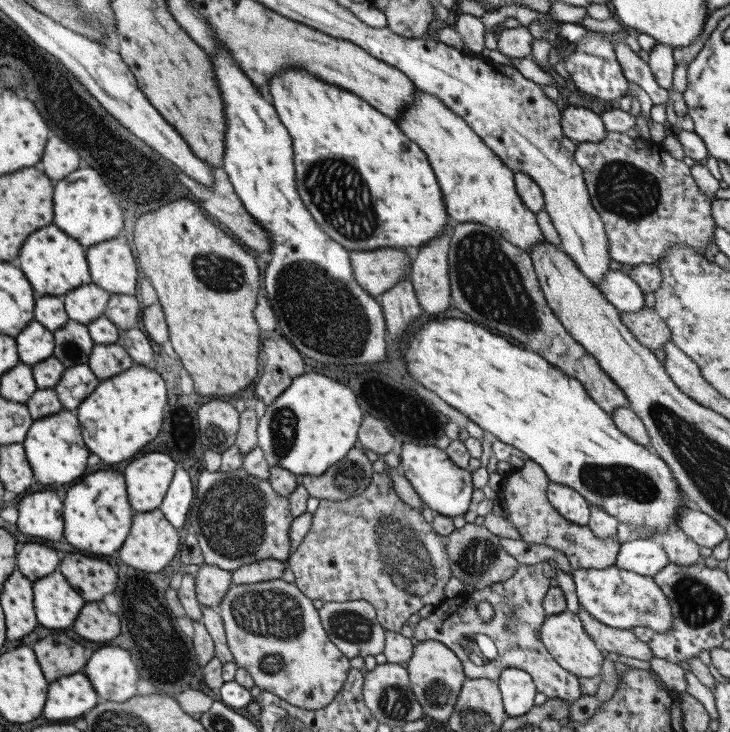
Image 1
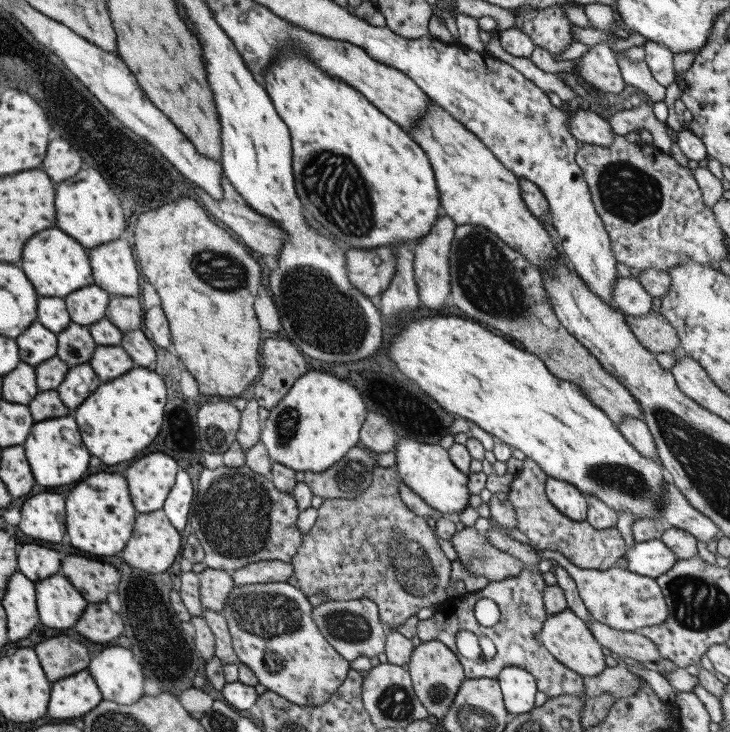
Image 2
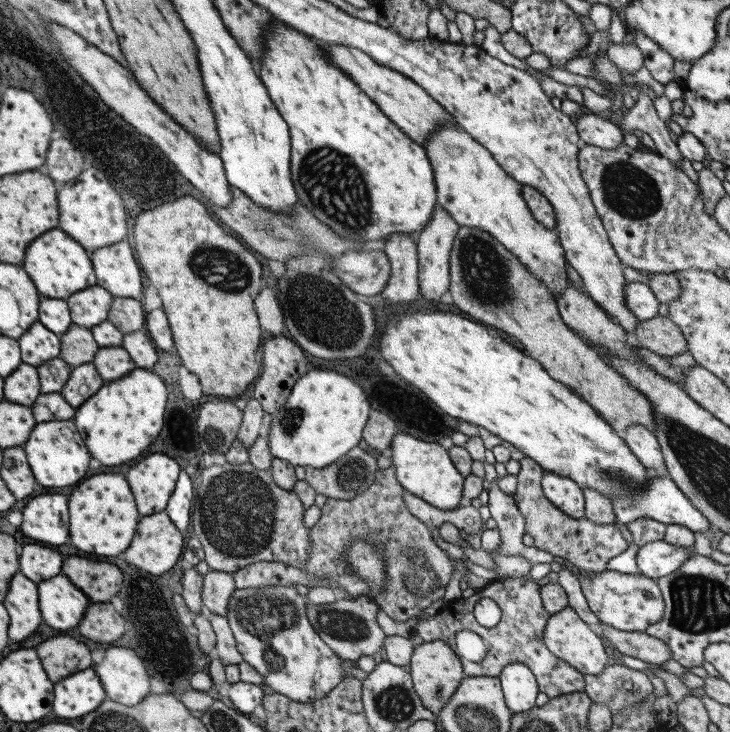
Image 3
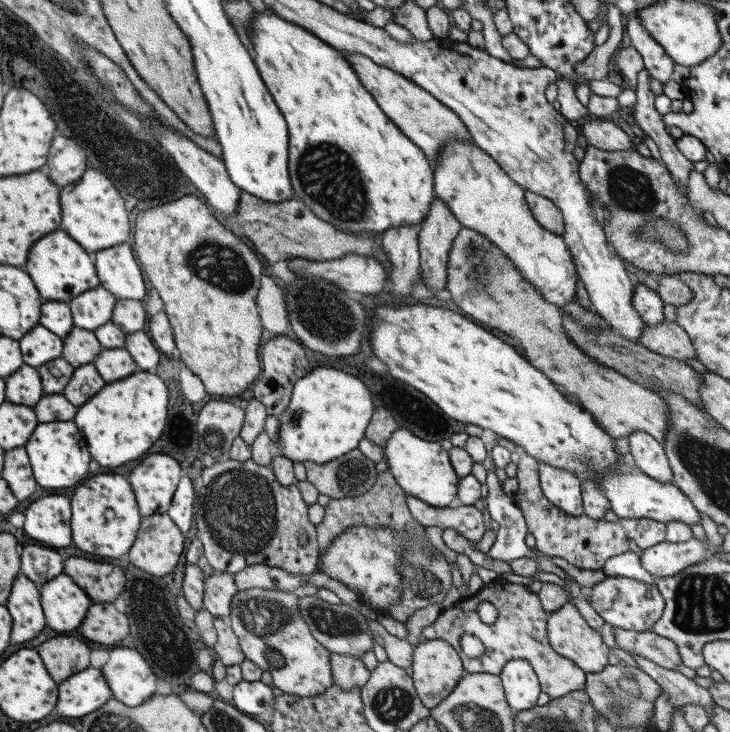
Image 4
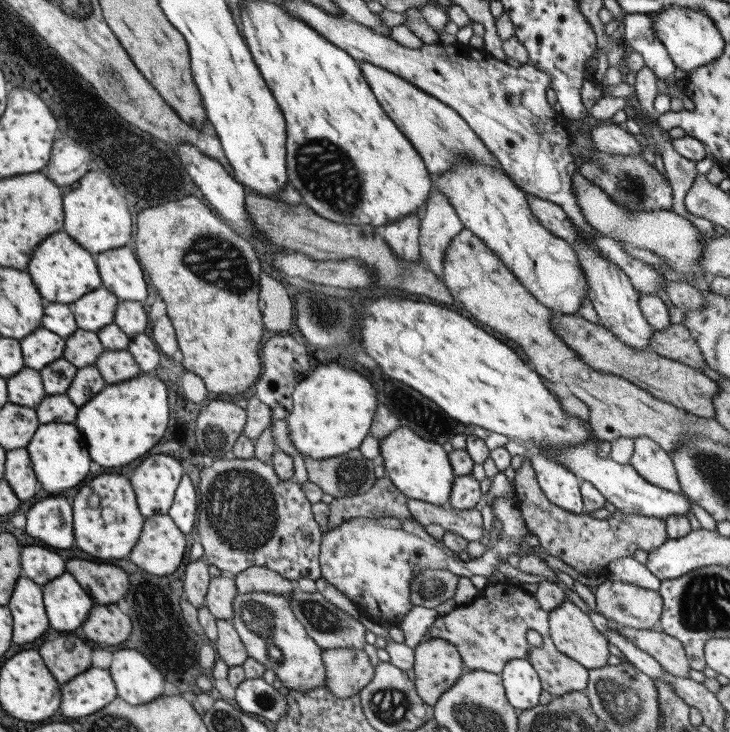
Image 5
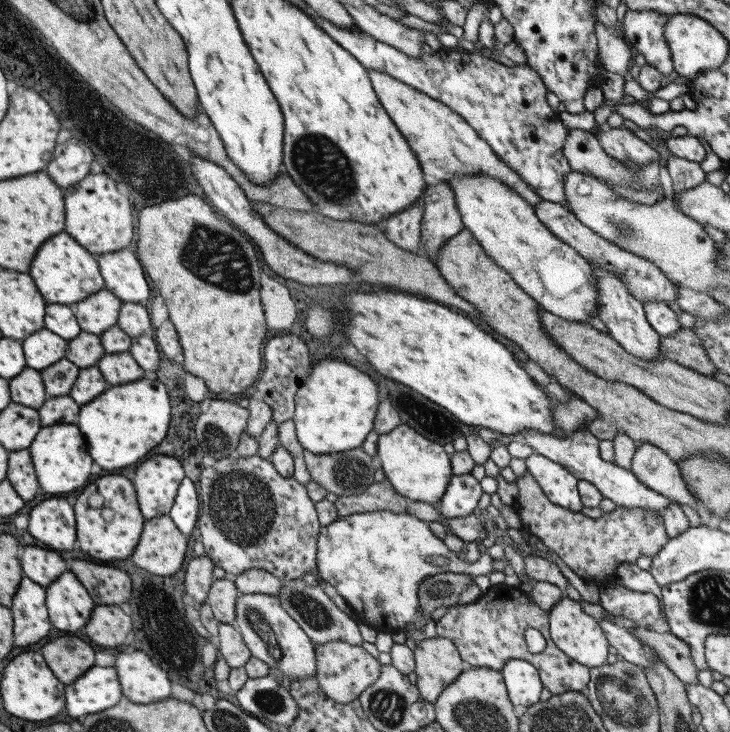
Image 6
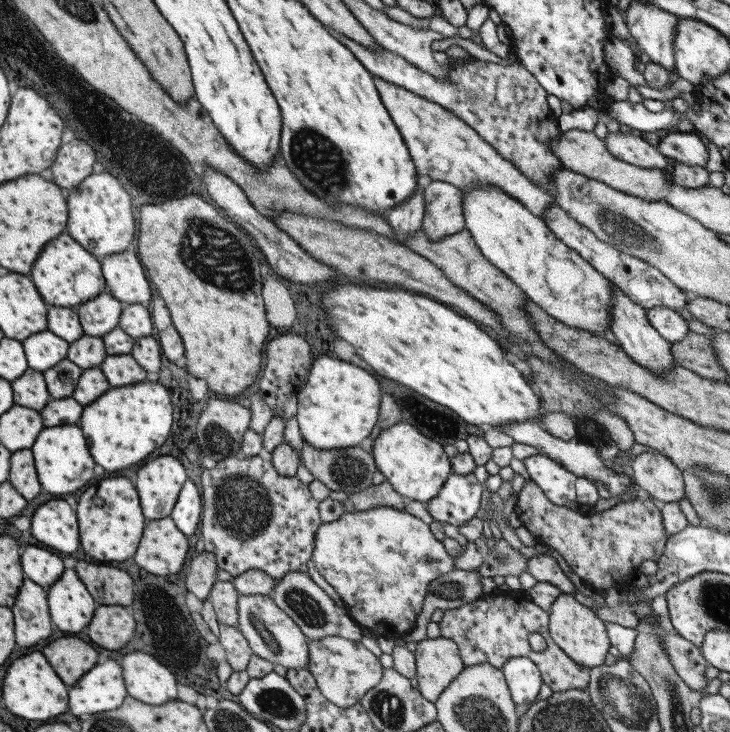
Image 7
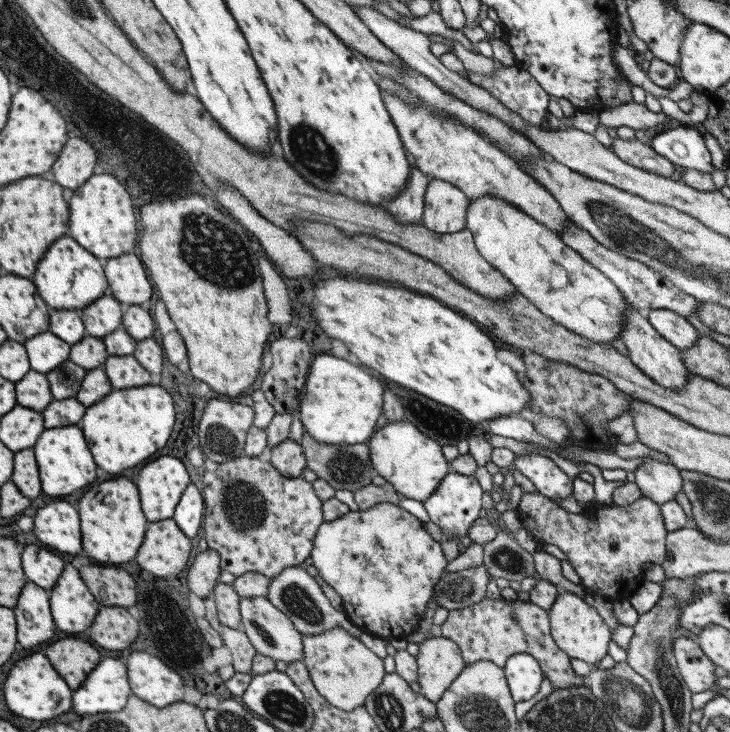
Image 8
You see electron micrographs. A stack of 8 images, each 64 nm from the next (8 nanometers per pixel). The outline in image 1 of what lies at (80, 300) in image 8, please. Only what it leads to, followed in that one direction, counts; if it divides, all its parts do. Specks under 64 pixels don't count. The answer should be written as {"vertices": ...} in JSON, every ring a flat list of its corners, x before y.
{"vertices":[[46,226,32,232,20,248,20,270,24,272,37,295,63,297,70,290,92,282,85,249,79,242,60,232,56,226]]}

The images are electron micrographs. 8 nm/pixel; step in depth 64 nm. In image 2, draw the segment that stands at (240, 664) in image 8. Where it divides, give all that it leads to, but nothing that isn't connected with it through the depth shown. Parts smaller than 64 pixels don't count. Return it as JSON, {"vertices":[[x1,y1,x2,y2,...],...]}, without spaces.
{"vertices":[[204,609,203,616,206,624,210,627,215,638,215,656,218,657,223,664,239,664,238,656,234,652,232,646,232,636,228,630,226,618,222,612,216,612,210,609]]}

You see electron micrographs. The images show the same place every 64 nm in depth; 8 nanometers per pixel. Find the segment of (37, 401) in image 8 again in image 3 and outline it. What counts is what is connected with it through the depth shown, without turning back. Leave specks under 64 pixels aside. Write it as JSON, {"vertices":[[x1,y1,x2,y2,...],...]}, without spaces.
{"vertices":[[20,363,20,366,4,379,3,393,6,401,31,407,41,393,37,367]]}

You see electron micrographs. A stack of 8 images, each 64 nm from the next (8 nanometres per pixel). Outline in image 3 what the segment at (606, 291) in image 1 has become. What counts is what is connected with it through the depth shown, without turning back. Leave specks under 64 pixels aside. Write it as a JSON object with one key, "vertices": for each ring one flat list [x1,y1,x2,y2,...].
{"vertices":[[628,282,624,287,624,302,639,320,648,320,659,314,659,300,647,284]]}

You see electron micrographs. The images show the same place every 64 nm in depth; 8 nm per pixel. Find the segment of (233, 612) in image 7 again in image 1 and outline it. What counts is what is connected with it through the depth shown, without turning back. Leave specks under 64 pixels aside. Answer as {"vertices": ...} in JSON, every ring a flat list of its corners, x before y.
{"vertices":[[206,562,200,565,195,578,198,603,216,609,233,584,231,571]]}

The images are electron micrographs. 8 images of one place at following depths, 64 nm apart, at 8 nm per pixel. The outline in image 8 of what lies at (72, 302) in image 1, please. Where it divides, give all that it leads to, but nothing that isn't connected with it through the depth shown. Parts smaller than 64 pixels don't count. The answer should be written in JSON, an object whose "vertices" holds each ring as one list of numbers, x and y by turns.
{"vertices":[[110,293,77,311,84,324,86,335,103,339,104,336,121,328,122,303]]}

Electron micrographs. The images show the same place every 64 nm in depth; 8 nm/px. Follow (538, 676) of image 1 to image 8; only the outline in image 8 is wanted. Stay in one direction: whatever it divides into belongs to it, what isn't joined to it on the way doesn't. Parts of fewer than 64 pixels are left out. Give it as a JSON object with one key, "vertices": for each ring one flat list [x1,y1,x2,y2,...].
{"vertices":[[510,594,509,601,512,602,485,597,477,604,449,610,446,621,441,625,442,636,459,646,466,665,488,660,503,667,512,654,530,654,536,658,543,676,550,680,554,689,586,685,586,677,576,675,570,665,571,657,554,642,548,611,534,603,515,602,515,596]]}

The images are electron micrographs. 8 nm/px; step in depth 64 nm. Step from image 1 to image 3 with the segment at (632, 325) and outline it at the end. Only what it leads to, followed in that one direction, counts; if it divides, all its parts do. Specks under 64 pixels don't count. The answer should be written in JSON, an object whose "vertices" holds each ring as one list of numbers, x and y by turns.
{"vertices":[[656,315,648,320,638,320,635,336,640,346,664,357,683,354,688,350,688,342,682,330,668,317]]}

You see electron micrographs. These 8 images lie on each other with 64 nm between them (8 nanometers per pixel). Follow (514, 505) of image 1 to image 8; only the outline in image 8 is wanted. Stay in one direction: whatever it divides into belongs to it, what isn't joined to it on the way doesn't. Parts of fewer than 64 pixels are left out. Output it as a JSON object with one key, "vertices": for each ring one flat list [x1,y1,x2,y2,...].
{"vertices":[[526,492,526,494,524,493,522,496,516,511,518,512,520,521,522,522,523,528,526,531,534,535,538,541,546,542,546,544,554,544,554,546,558,546,558,548,560,548,562,554,565,554,565,558,568,558,570,564,574,567,574,570,576,570,579,578,581,579,581,585,592,589,592,591,594,591,594,595,600,595,613,602,628,600,630,595,634,593,636,588,643,580,644,570,642,569,642,566,644,566,646,562,662,564,666,560,665,542,668,533,665,530,660,505,645,497,642,497,641,499,636,500,632,502,632,504,628,504,626,506,616,506,614,504,610,506,600,506,598,512,594,512,594,514,570,514,570,512,566,512,564,508,560,507,556,501,548,499,541,493,534,492,534,494,532,494,532,492]]}

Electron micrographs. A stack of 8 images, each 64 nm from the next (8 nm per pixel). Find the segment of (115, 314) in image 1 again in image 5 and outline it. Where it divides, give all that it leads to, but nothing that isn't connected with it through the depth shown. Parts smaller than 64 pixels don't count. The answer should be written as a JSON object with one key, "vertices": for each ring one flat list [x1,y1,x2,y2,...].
{"vertices":[[122,301,118,303,116,323,129,337,138,333,149,332,151,322,147,305,143,302]]}

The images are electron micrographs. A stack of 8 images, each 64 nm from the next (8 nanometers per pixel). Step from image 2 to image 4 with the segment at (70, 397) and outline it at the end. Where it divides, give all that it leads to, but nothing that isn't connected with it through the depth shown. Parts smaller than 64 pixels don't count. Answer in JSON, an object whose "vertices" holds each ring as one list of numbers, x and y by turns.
{"vertices":[[88,363,75,368,70,382,61,392,74,406,82,406,104,386,104,380,94,366]]}

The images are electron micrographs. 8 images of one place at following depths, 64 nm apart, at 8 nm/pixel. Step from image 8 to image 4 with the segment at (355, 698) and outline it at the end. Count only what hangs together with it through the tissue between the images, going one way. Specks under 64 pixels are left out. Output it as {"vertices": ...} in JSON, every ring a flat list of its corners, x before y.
{"vertices":[[330,654,330,665,332,665,332,681,334,685,340,685,344,691,366,684,370,678,368,670,360,657,350,654]]}

